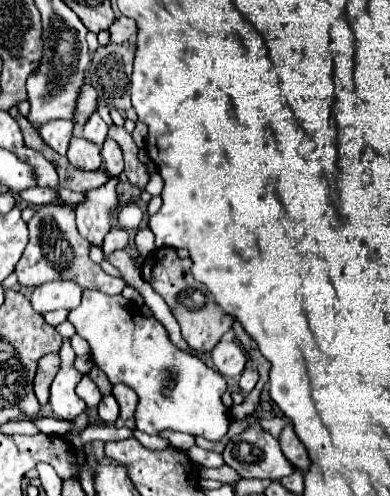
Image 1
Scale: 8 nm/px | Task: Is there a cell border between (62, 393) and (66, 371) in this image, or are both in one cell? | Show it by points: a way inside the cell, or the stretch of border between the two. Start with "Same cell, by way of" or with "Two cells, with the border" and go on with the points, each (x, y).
Same cell, by way of (65, 382)

